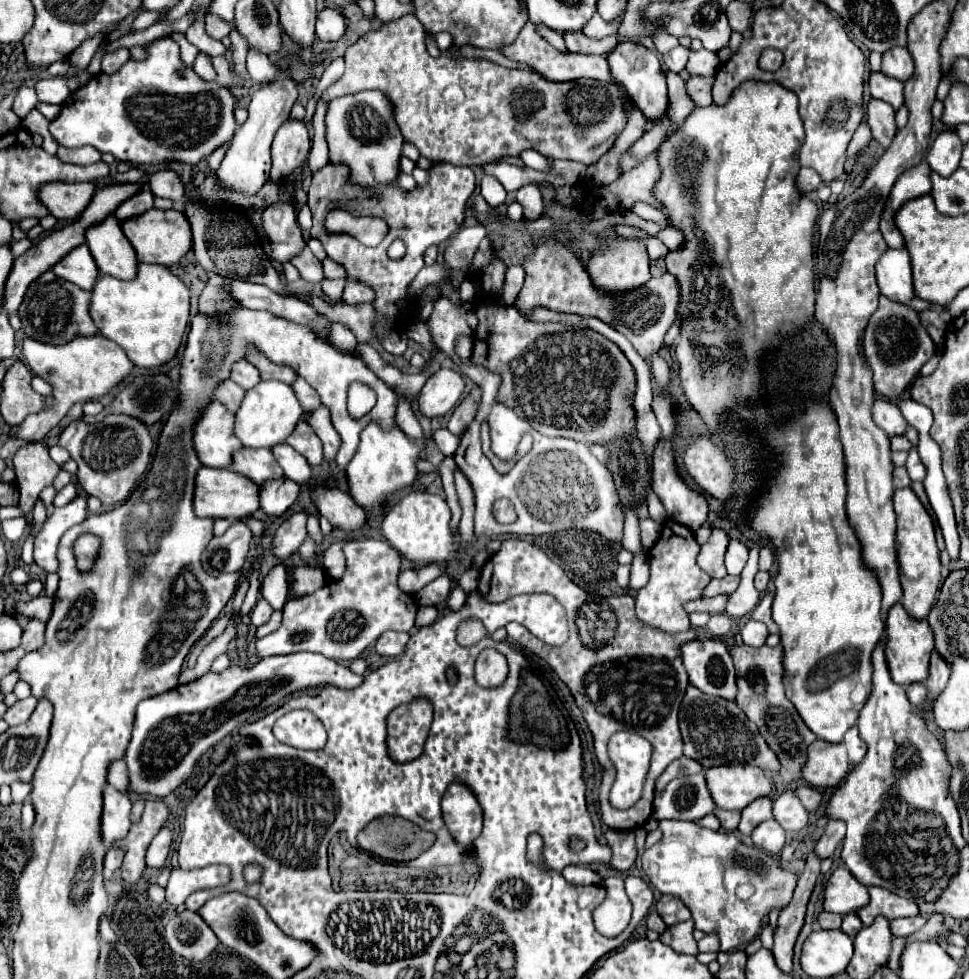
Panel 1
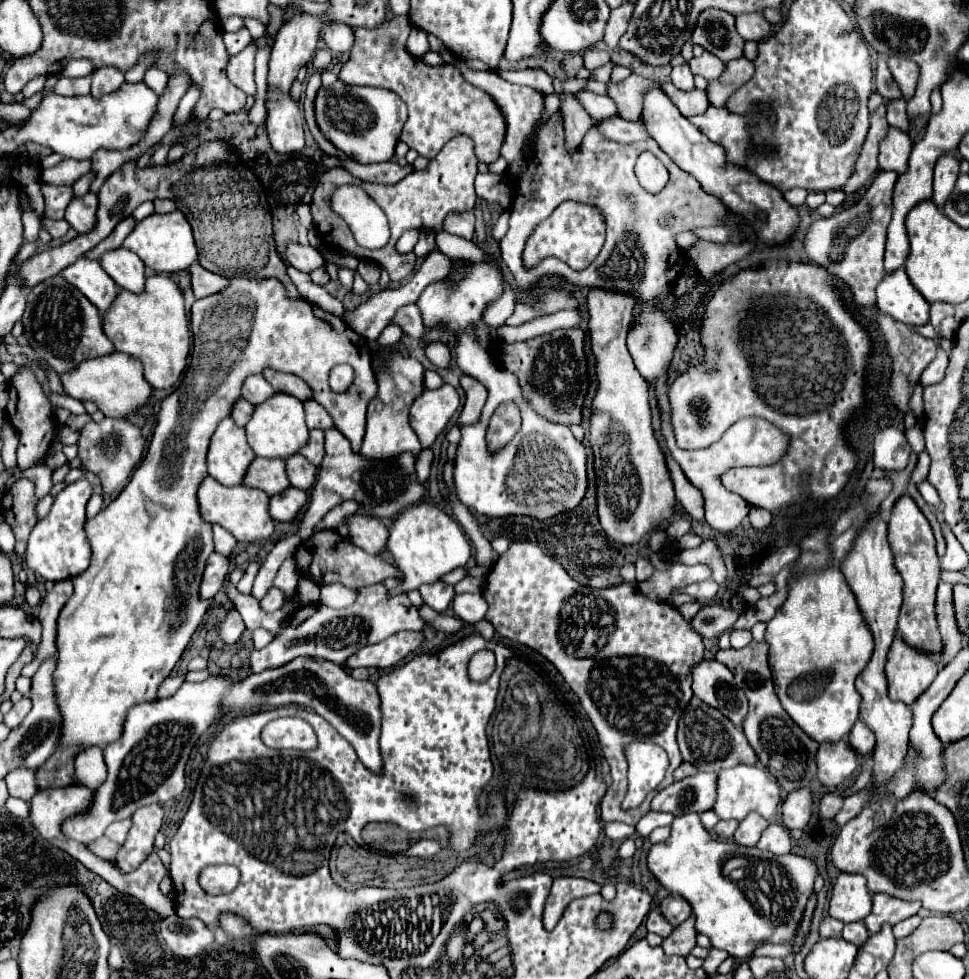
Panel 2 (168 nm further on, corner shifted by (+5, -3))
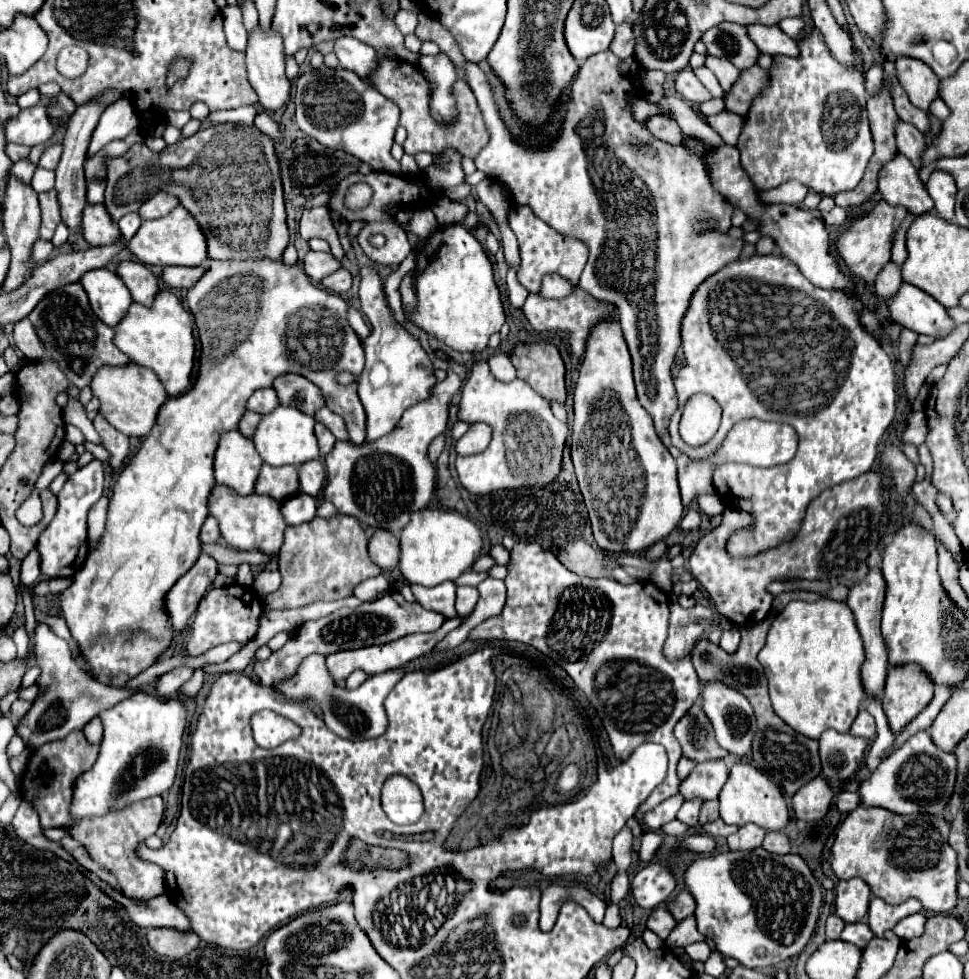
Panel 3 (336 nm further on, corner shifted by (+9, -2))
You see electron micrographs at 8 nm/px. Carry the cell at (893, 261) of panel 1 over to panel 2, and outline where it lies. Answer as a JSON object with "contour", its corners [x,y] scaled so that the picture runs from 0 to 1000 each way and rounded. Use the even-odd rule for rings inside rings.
{"contour":[[[932,274],[915,280],[905,292],[905,315],[936,333],[957,331],[959,313],[961,311],[938,288]]]}

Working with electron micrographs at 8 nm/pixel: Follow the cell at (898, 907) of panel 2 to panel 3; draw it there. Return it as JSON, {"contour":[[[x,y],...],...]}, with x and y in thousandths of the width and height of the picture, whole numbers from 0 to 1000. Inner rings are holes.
{"contour":[[[907,916],[899,918],[897,924],[897,937],[895,937],[895,945],[899,947],[899,951],[909,957],[915,949],[920,949],[928,939],[940,935],[940,933],[948,933],[953,926],[948,922],[948,918],[936,918],[930,924],[917,924]]]}

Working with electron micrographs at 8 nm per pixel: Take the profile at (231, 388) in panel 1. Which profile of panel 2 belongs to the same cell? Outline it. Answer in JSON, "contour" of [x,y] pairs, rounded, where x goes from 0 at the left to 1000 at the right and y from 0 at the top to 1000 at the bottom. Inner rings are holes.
{"contour":[[[253,407],[251,409],[245,409],[245,413],[240,415],[240,421],[238,421],[238,427],[243,429],[243,433],[245,435],[253,435],[255,431],[257,431],[257,427],[259,427],[259,423],[261,423],[261,413],[257,413]]]}

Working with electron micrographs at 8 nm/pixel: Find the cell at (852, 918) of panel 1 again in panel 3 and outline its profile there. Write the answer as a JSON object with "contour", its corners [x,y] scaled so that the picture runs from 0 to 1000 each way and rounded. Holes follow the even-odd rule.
{"contour":[[[876,943],[872,945],[872,951],[868,953],[870,961],[876,961],[880,965],[884,965],[886,969],[891,969],[899,959],[901,959],[901,951],[897,949],[895,943]]]}

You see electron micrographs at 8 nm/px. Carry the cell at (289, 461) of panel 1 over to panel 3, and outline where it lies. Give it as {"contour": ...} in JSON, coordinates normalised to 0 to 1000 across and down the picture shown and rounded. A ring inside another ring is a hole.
{"contour":[[[325,469],[319,473],[313,473],[309,477],[309,502],[327,508],[331,504],[331,497],[335,493],[335,475],[333,471]]]}

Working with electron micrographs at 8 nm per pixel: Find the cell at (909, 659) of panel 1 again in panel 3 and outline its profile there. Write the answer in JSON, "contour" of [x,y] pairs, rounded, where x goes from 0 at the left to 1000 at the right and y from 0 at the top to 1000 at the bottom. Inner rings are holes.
{"contour":[[[946,679],[917,681],[909,718],[924,749],[946,732],[946,728],[953,726],[961,714],[963,698],[959,698],[959,694],[946,685]]]}

